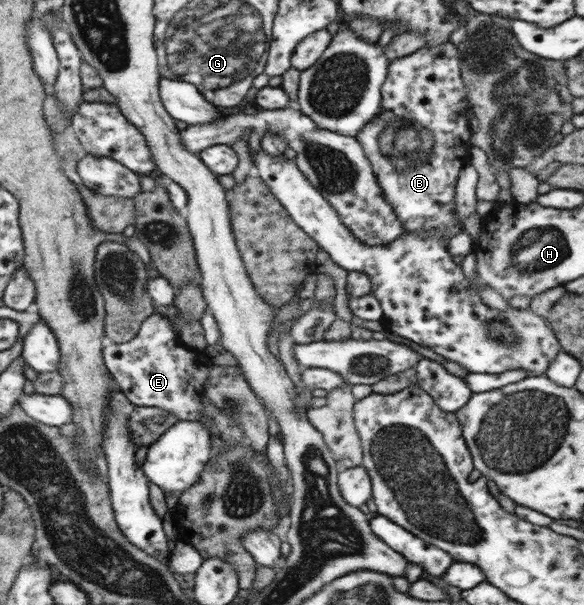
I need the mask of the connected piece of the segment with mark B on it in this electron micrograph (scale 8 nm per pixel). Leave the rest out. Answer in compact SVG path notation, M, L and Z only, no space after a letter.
M451 42L431 48L423 46L411 55L392 61L382 86L379 115L356 137L373 167L373 174L381 186L385 201L393 207L402 224L403 233L440 230L442 236L453 239L464 230L463 226L458 225L460 220L453 201L460 172L470 162L470 150L473 146L469 120L474 114L473 107L467 100L459 62L457 47Z

